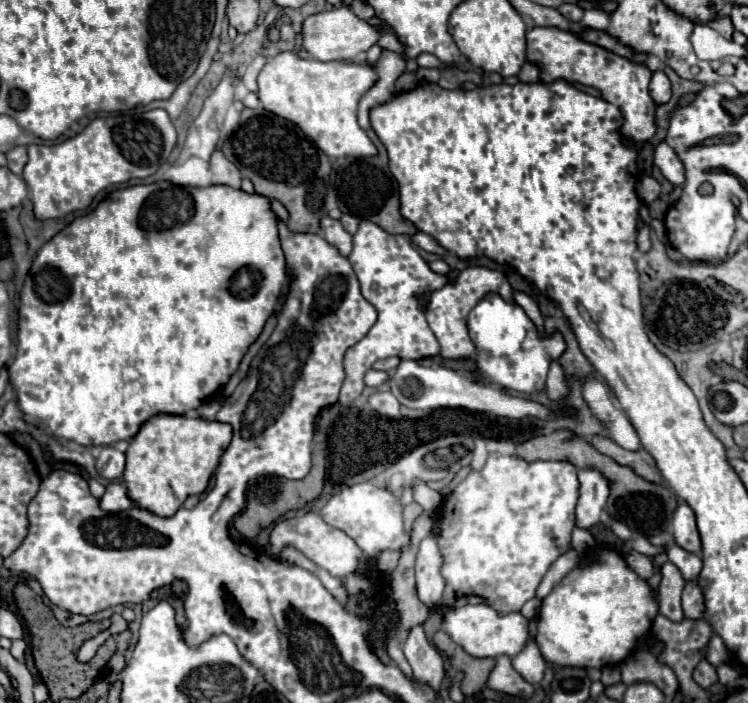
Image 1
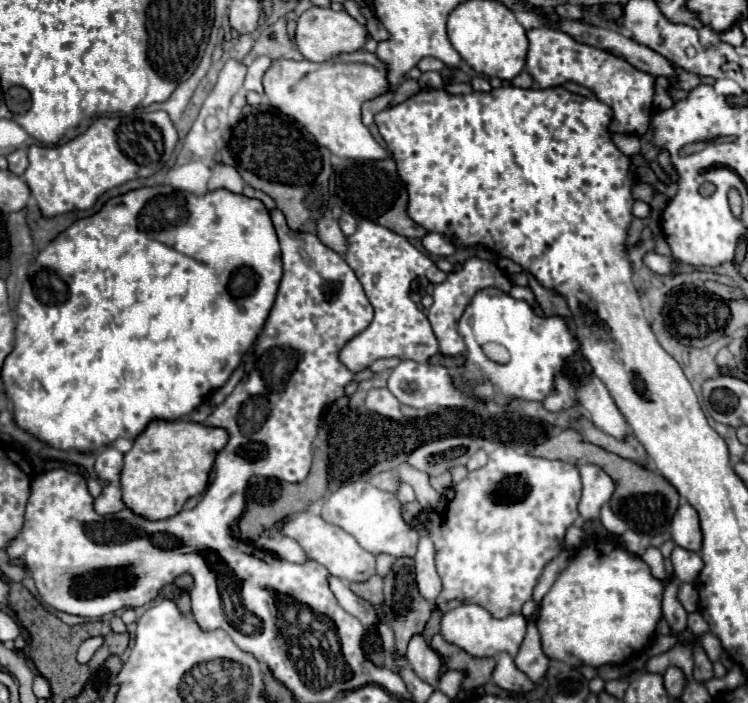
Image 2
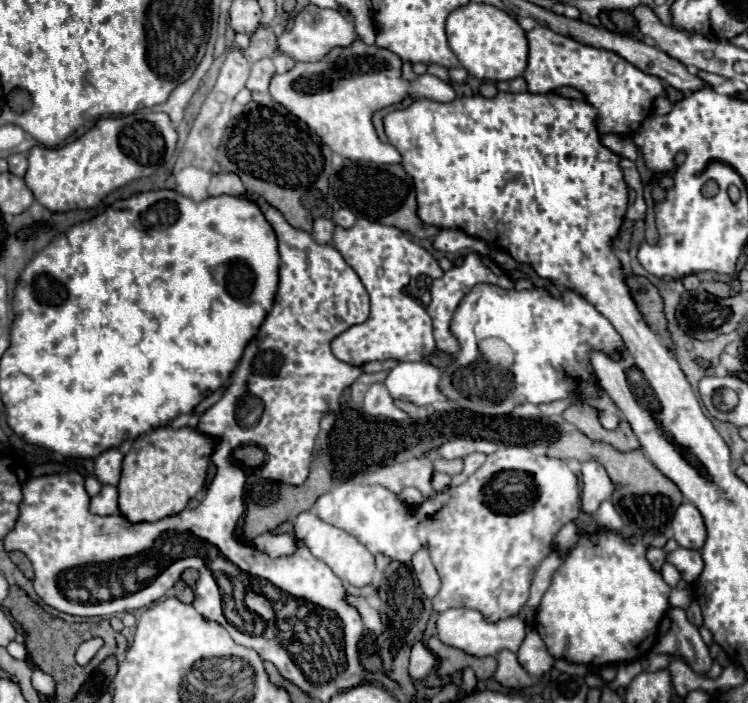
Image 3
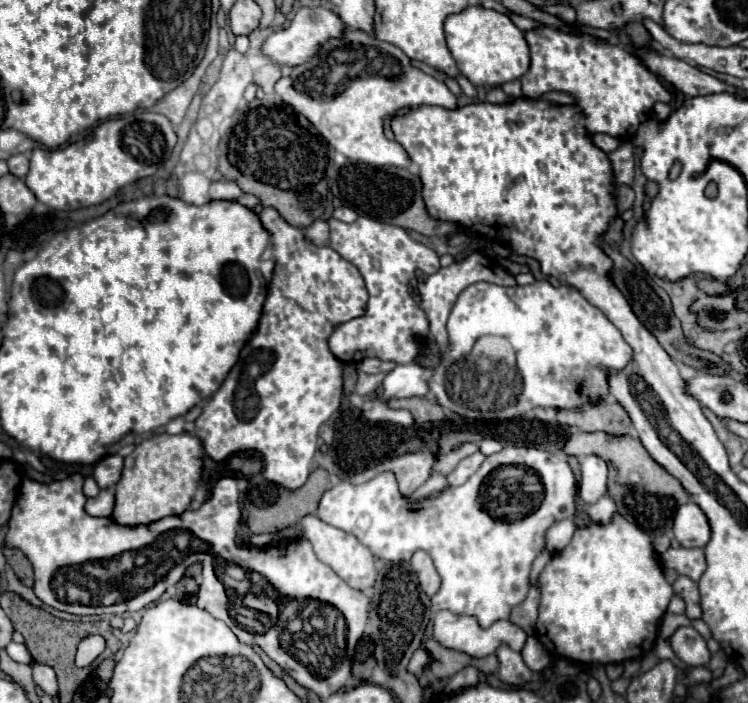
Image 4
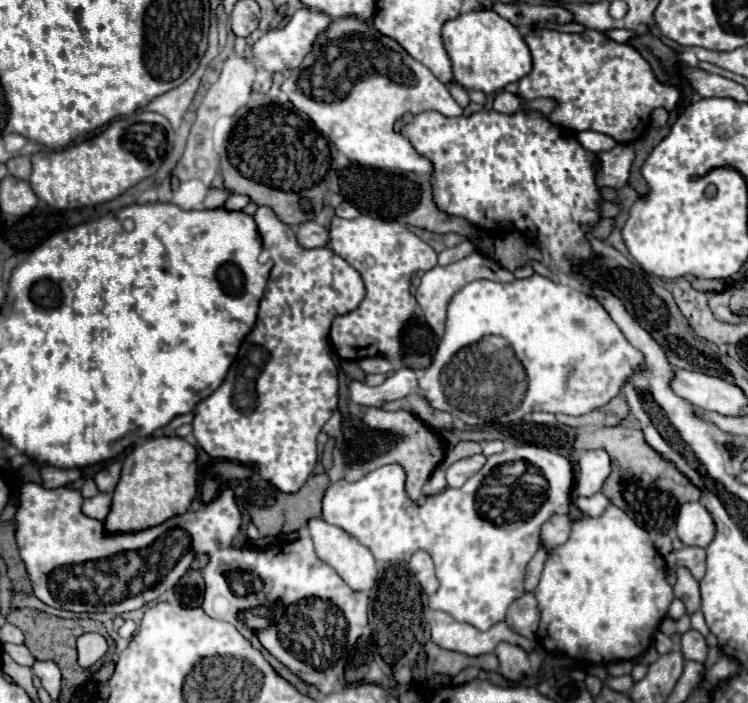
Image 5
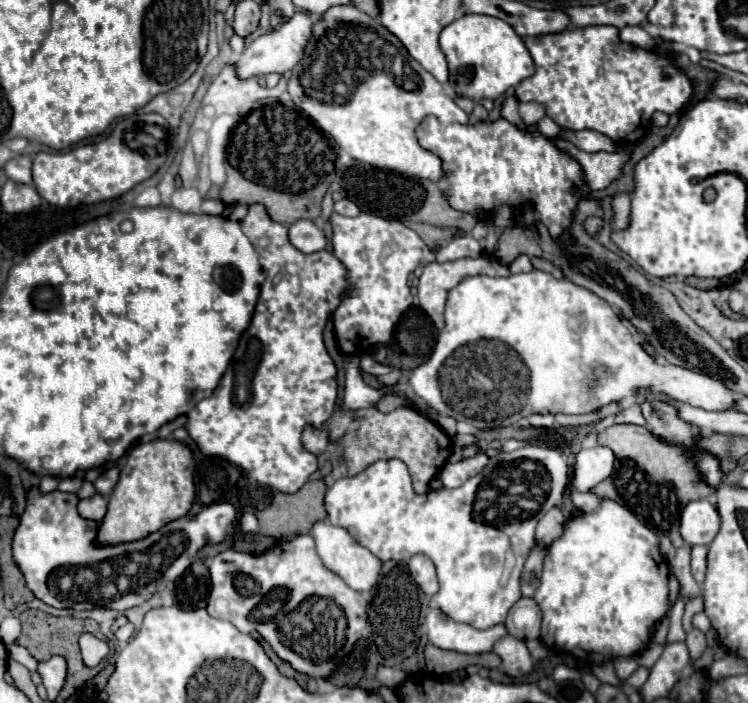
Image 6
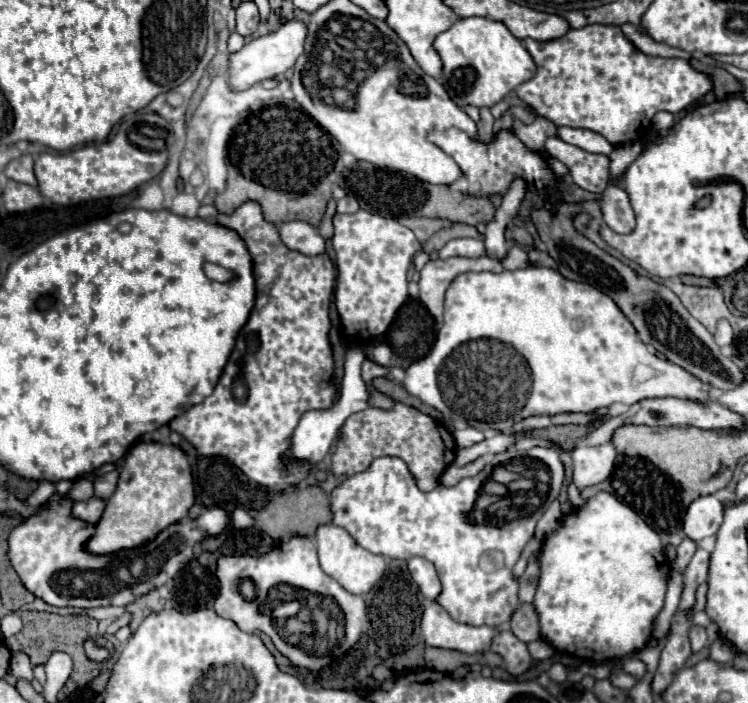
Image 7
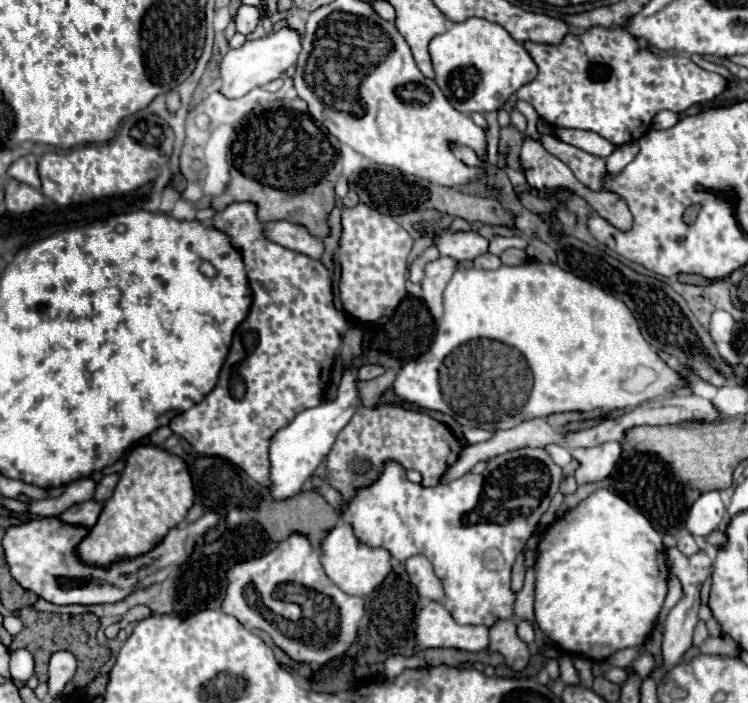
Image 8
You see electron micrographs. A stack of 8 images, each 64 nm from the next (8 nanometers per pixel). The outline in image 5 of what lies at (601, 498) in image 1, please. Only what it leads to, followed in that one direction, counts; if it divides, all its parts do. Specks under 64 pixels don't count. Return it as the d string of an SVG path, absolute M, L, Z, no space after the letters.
M588 450L578 458L580 476L576 478L578 496L594 496L602 490L604 480L610 474L610 460L604 450Z

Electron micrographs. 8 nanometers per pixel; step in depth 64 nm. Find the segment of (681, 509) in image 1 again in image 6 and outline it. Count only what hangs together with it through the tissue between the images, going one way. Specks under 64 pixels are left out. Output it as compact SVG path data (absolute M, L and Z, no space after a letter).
M694 500L684 506L680 518L680 534L686 544L710 544L720 530L720 516L712 502Z

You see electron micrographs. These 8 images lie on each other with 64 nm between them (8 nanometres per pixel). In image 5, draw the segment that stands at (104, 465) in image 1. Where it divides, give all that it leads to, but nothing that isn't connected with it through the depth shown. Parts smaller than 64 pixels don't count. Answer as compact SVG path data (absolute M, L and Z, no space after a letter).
M114 460L114 462L110 462L108 466L104 466L100 472L96 472L94 482L96 482L98 490L100 490L100 492L112 492L114 486L118 484L120 470L122 470L122 462L120 462L120 460Z

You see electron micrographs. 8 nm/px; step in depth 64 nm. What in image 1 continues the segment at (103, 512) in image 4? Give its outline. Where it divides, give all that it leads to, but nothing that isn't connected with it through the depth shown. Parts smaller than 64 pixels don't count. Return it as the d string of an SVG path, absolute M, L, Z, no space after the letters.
M110 482L106 486L106 494L100 498L100 506L106 512L122 512L122 510L130 510L136 506L136 502L128 496L126 486L120 482Z

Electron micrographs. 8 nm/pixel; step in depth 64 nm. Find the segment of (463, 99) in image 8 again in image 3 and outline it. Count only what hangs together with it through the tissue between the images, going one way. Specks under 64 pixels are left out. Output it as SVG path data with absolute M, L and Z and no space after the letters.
M468 2L466 6L456 8L446 20L446 34L450 48L460 60L460 64L478 80L488 82L512 80L516 76L522 76L526 68L528 62L526 32L510 14L492 4Z

